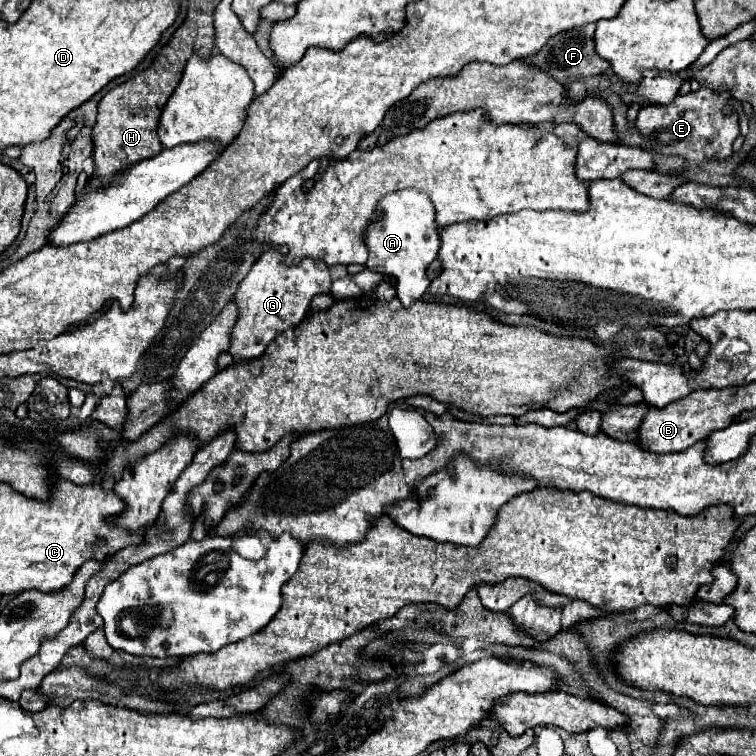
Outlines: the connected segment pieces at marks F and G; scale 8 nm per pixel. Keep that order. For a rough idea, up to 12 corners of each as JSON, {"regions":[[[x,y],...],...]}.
{"regions":[[[596,24],[550,38],[526,66],[558,82],[606,72]],[[262,254],[234,296],[234,362],[262,356],[278,332],[330,292],[328,266],[286,268]]]}

